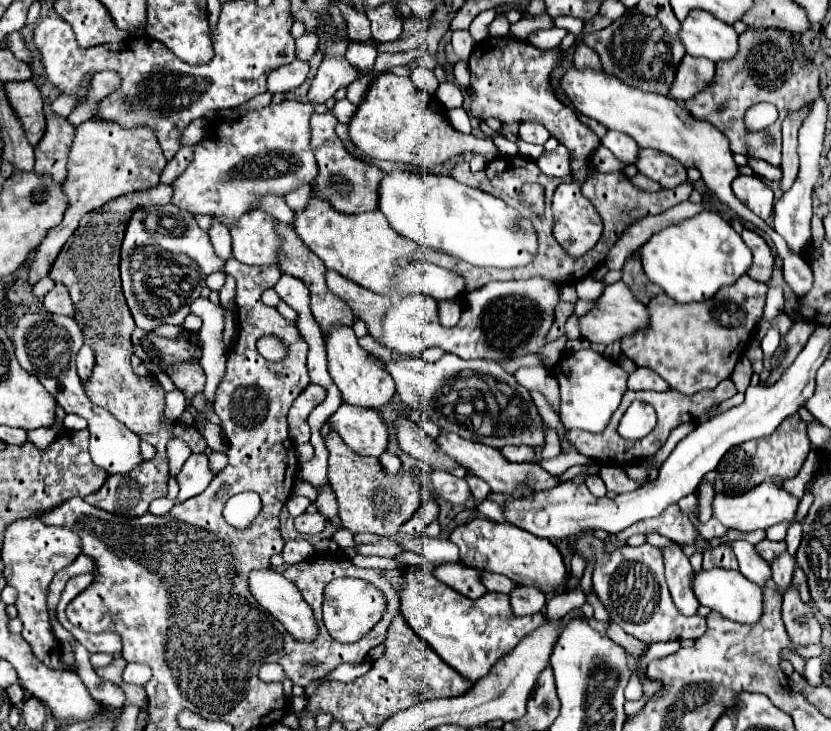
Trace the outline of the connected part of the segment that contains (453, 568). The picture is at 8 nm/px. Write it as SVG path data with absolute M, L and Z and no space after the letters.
M444 563L434 567L432 575L446 583L448 587L452 587L454 591L470 597L470 599L478 599L486 593L486 587L480 583L480 579L476 579L476 569L472 567L464 567L462 563Z

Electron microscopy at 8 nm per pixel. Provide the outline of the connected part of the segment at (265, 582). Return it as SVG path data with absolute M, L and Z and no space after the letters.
M260 569L260 571L252 571L250 575L250 591L256 597L256 601L268 609L284 627L286 631L300 643L312 643L318 637L318 627L316 627L316 619L312 613L312 607L304 601L300 589L296 587L296 583L292 583L290 579L286 579L282 573L274 571L274 569Z

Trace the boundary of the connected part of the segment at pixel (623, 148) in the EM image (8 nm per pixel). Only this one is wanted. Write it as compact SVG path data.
M608 131L606 137L602 139L602 145L608 147L624 165L634 165L640 153L638 143L632 137L618 131Z

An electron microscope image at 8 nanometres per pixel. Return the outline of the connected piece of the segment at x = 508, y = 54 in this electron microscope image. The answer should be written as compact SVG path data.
M488 37L476 43L468 61L472 71L470 89L474 93L470 113L478 119L496 117L504 125L520 121L536 121L544 125L552 137L572 151L572 173L584 175L584 171L592 171L588 167L588 155L592 153L592 147L600 145L600 139L592 129L578 121L578 113L572 107L556 99L552 87L548 85L548 77L558 59L558 49L540 51L534 45L514 37Z

